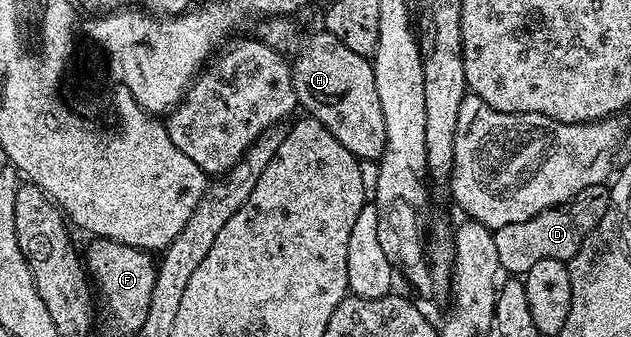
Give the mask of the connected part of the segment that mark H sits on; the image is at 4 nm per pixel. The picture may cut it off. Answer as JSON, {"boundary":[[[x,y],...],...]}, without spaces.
{"boundary":[[[325,28],[319,29],[292,58],[292,80],[298,105],[309,117],[320,120],[348,152],[360,160],[377,160],[386,147],[384,111],[376,93],[373,61],[365,54],[352,52]]]}

